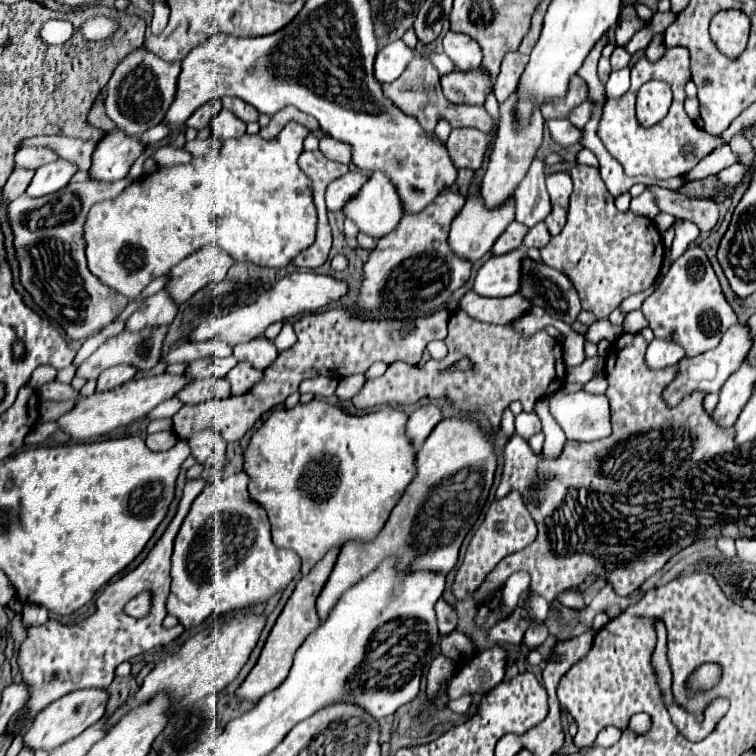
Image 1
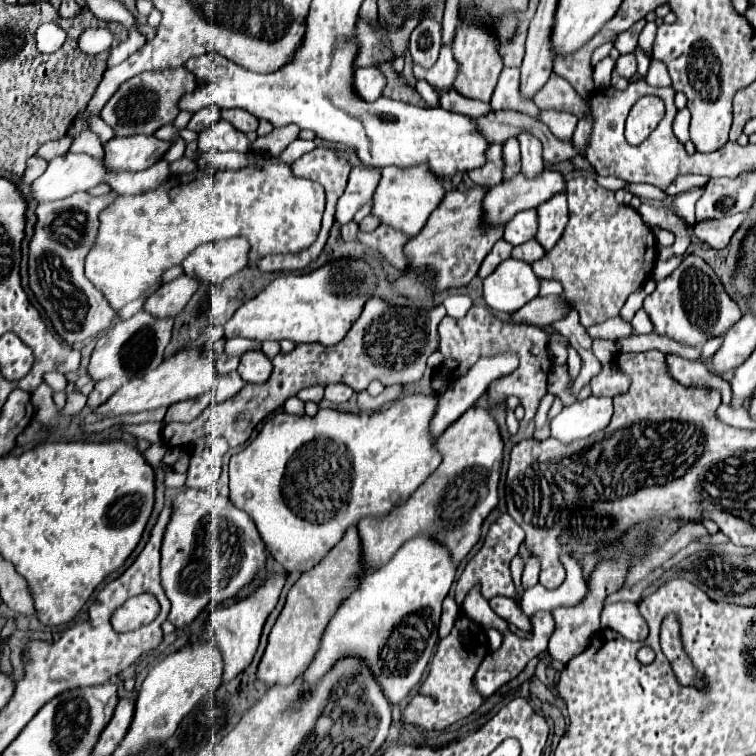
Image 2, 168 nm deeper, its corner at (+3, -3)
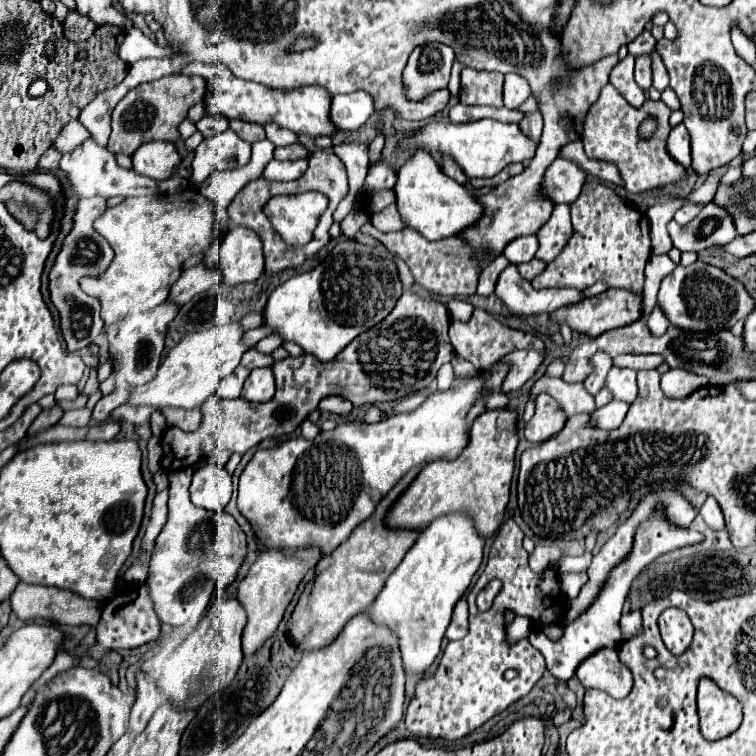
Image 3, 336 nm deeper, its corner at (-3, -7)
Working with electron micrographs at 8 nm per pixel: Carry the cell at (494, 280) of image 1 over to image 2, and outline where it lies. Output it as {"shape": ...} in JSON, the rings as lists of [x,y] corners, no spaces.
{"shape":[[[510,257],[482,281],[482,297],[490,309],[514,313],[538,295],[538,287],[538,277],[534,275],[532,265]]]}

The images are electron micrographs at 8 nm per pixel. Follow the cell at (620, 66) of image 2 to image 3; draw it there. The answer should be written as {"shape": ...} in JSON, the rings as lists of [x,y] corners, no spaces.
{"shape":[[[650,55],[636,57],[636,71],[634,71],[634,75],[636,75],[636,83],[644,91],[648,91],[650,85],[652,85],[652,59],[650,59]]]}

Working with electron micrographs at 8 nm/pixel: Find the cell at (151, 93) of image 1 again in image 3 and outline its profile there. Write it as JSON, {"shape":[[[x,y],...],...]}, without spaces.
{"shape":[[[170,75],[152,83],[144,83],[126,93],[126,97],[116,105],[112,113],[112,135],[108,139],[108,149],[112,153],[132,155],[140,145],[148,141],[170,141],[180,139],[178,123],[188,115],[188,109],[204,99],[206,81],[202,77]]]}

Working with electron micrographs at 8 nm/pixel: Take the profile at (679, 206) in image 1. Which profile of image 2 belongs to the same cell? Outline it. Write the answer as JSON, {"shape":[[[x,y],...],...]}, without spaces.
{"shape":[[[738,213],[738,215],[730,215],[730,217],[722,217],[722,219],[706,219],[706,221],[698,221],[694,225],[694,235],[708,243],[710,247],[716,247],[716,249],[722,249],[732,233],[740,227],[740,223],[744,221],[744,213]]]}

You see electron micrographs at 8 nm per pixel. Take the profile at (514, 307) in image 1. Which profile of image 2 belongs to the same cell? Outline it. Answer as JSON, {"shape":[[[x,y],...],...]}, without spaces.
{"shape":[[[548,295],[548,297],[536,297],[528,301],[524,307],[514,311],[510,315],[512,323],[532,323],[536,327],[546,327],[566,315],[566,301],[558,295]]]}

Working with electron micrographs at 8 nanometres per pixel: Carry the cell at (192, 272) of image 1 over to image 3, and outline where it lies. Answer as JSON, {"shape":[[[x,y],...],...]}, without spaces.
{"shape":[[[232,227],[218,241],[216,255],[212,245],[204,261],[208,267],[218,267],[228,285],[256,281],[264,273],[262,241],[258,233],[248,227]]]}

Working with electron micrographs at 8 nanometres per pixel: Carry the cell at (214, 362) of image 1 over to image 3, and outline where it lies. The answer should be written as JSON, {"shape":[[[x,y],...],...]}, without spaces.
{"shape":[[[256,349],[246,351],[244,357],[242,357],[242,365],[248,367],[248,369],[254,369],[254,367],[270,367],[272,363],[274,363],[272,355],[264,355],[264,353],[256,351]]]}

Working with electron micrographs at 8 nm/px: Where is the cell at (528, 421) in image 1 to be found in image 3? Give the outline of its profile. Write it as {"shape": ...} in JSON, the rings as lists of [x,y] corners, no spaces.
{"shape":[[[496,365],[496,367],[490,367],[490,369],[486,369],[486,371],[478,371],[474,377],[456,377],[454,379],[454,383],[450,385],[450,389],[446,389],[446,391],[436,391],[436,393],[432,393],[418,409],[414,409],[412,413],[400,413],[400,415],[392,415],[392,417],[388,417],[388,419],[384,419],[384,421],[380,421],[380,423],[374,423],[374,425],[366,425],[366,423],[360,423],[360,421],[352,421],[352,423],[342,423],[342,425],[338,425],[336,429],[332,429],[332,431],[322,431],[314,441],[308,441],[308,439],[304,439],[302,435],[292,435],[292,437],[288,437],[286,441],[282,441],[276,449],[270,449],[270,451],[256,451],[254,453],[254,457],[248,461],[248,465],[244,467],[244,471],[242,471],[242,475],[240,475],[240,483],[238,483],[238,509],[240,509],[240,513],[250,521],[250,525],[252,525],[252,529],[254,529],[254,533],[258,535],[258,539],[260,539],[260,543],[264,545],[264,547],[280,547],[284,553],[294,553],[294,551],[298,551],[300,547],[306,547],[306,545],[316,545],[316,547],[320,547],[322,549],[322,555],[330,555],[340,543],[344,543],[346,539],[348,539],[348,535],[364,521],[364,519],[368,519],[372,513],[374,513],[374,509],[376,509],[376,503],[412,469],[412,467],[416,467],[416,465],[422,465],[422,463],[430,463],[430,461],[436,461],[436,459],[440,459],[440,457],[448,457],[448,459],[456,459],[456,455],[460,455],[462,453],[462,449],[468,445],[468,431],[470,431],[470,425],[466,423],[466,415],[468,415],[468,411],[474,407],[474,403],[476,403],[476,399],[480,399],[484,393],[488,393],[488,399],[486,399],[486,407],[488,409],[506,409],[508,407],[508,395],[502,391],[502,383],[504,383],[504,379],[506,379],[506,375],[508,375],[508,365]]]}

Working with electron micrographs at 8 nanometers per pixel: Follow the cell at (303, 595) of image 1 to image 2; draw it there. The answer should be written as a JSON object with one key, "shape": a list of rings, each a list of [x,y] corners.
{"shape":[[[350,527],[340,543],[332,547],[330,555],[326,555],[322,563],[314,565],[314,569],[302,573],[302,577],[292,585],[286,605],[270,631],[268,647],[256,671],[256,679],[266,687],[290,685],[302,675],[302,671],[306,671],[306,663],[314,657],[314,647],[318,647],[318,635],[322,635],[326,623],[338,609],[338,603],[360,583],[360,579],[354,579],[354,575],[358,575],[358,547],[358,531],[356,527]]]}

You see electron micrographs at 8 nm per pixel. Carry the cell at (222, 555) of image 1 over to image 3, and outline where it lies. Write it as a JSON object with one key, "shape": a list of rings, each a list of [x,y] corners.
{"shape":[[[192,469],[170,473],[168,487],[168,523],[156,539],[156,547],[150,559],[148,591],[152,607],[160,623],[172,627],[192,621],[194,615],[204,613],[216,583],[220,579],[220,589],[226,589],[238,573],[242,559],[246,555],[246,535],[240,525],[228,513],[214,513],[196,507],[190,501],[190,481]]]}

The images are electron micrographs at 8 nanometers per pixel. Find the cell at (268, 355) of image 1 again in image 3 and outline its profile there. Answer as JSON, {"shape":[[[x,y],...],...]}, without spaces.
{"shape":[[[270,367],[264,369],[252,369],[244,383],[244,395],[246,401],[252,403],[266,403],[274,397],[274,375]]]}

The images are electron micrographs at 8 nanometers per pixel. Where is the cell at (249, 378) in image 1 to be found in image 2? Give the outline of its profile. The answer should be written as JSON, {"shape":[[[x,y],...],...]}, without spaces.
{"shape":[[[232,371],[230,375],[220,377],[220,383],[216,387],[216,399],[218,401],[226,401],[230,397],[234,397],[242,387],[244,387],[244,379],[238,375],[238,371]]]}

